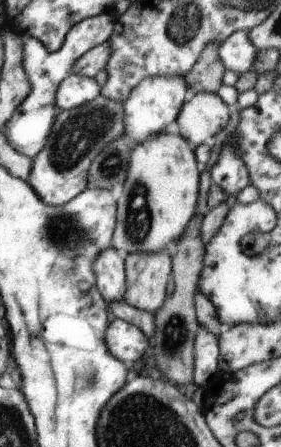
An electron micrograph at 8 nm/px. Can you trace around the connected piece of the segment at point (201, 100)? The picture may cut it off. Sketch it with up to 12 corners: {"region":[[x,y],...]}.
{"region":[[214,93],[188,94],[173,130],[202,145],[228,123]]}

